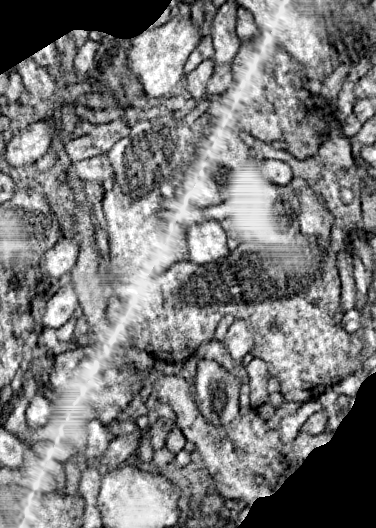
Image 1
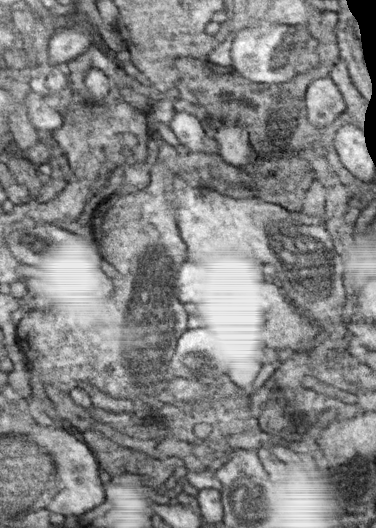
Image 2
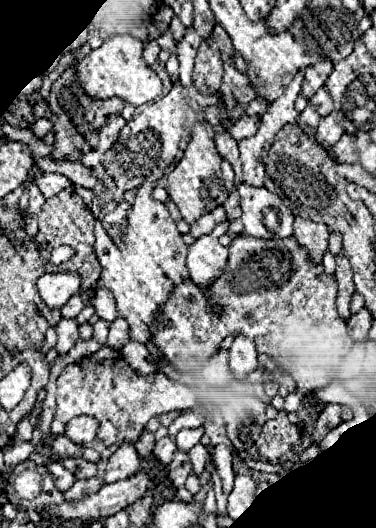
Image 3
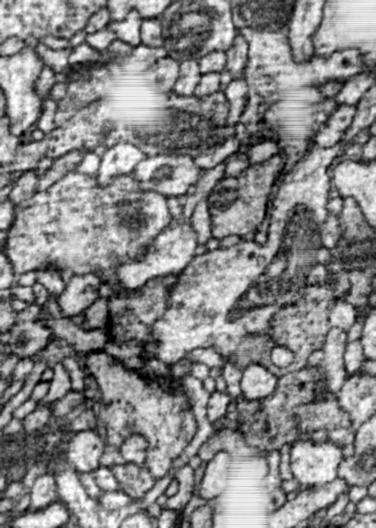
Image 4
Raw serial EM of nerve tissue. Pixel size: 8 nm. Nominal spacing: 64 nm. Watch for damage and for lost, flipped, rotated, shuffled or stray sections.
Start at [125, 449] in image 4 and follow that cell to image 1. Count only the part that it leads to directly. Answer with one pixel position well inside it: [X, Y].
[39, 409]

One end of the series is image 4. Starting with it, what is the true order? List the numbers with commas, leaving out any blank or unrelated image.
4, 3, 2, 1

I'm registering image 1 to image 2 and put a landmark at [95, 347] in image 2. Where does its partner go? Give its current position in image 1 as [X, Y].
[298, 322]

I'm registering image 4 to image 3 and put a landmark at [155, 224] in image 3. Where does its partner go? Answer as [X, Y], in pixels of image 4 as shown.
[239, 261]

